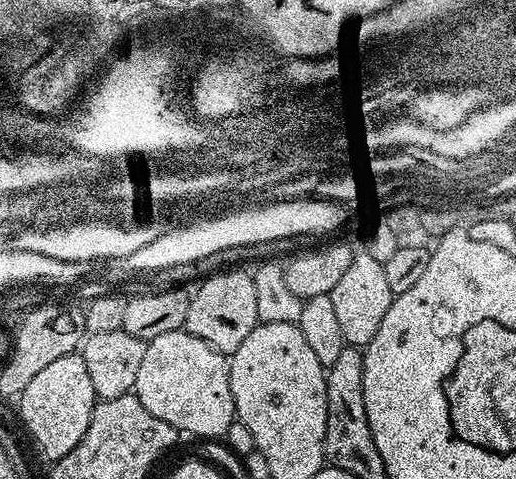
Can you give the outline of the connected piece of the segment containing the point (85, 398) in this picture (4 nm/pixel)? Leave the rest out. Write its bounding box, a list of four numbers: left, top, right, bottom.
[17,353,96,461]

